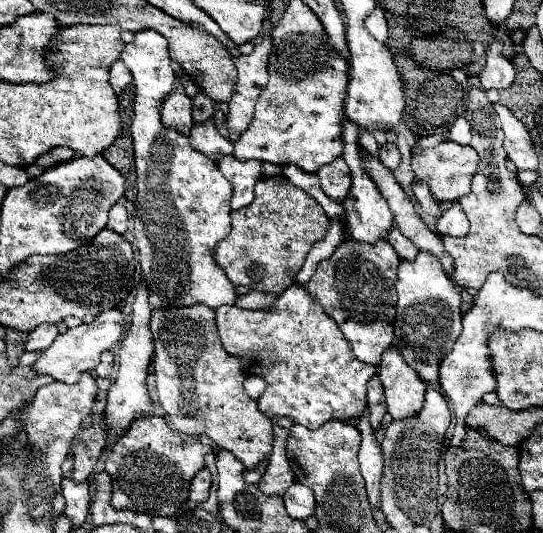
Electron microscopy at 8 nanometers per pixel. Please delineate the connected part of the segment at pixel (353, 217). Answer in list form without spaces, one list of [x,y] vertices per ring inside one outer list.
[[[347,117],[343,119],[343,143],[345,143],[345,149],[343,149],[343,159],[345,163],[349,165],[351,169],[351,179],[353,179],[353,185],[351,185],[351,191],[349,195],[343,199],[343,207],[345,207],[345,213],[347,213],[347,223],[349,223],[349,229],[351,229],[351,235],[355,241],[363,241],[363,243],[377,243],[379,239],[387,237],[387,233],[391,231],[393,227],[393,213],[387,205],[387,201],[381,197],[379,189],[375,187],[375,183],[371,181],[371,177],[365,173],[363,169],[363,163],[361,163],[361,147],[359,147],[359,127],[349,121]]]

